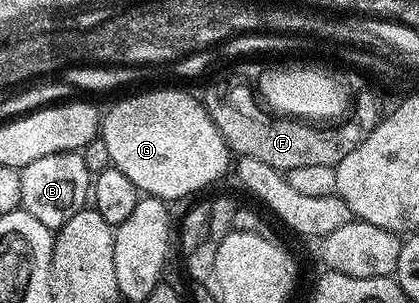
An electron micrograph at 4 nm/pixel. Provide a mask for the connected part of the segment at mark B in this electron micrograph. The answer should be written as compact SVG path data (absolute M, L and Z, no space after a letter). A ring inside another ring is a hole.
M80 151L47 154L47 158L35 158L21 169L23 198L21 207L35 214L43 226L54 230L61 228L76 212L86 207L91 196L91 173L83 162Z

